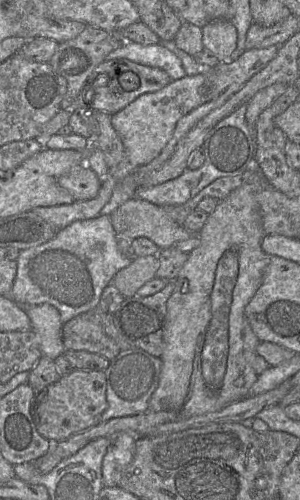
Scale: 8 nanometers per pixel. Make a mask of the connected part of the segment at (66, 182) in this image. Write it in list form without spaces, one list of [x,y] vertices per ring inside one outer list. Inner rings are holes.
[[[85,164],[74,167],[58,182],[77,201],[94,199],[102,186],[102,180]]]

